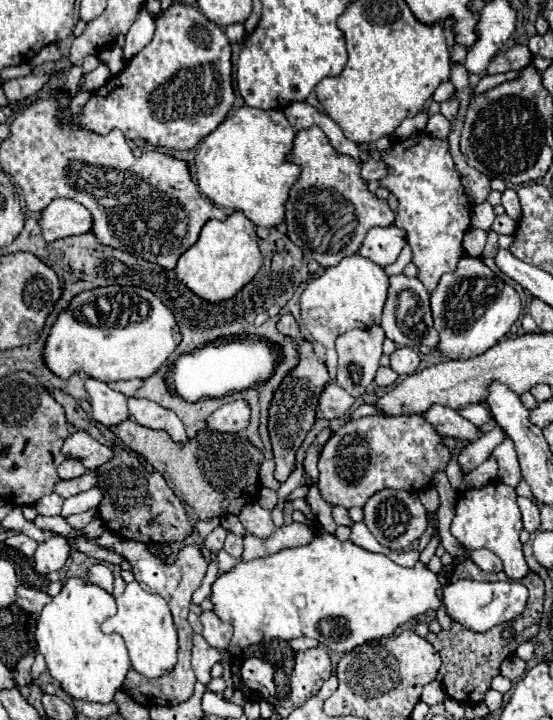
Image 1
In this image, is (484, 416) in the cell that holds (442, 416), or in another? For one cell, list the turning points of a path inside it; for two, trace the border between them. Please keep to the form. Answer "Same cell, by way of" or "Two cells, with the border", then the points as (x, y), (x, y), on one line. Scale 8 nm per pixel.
Two cells, with the border (458, 410), (458, 413), (460, 413), (460, 415), (463, 415), (466, 419), (468, 419), (468, 421), (475, 423), (480, 428)

